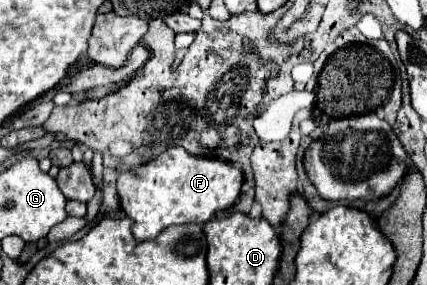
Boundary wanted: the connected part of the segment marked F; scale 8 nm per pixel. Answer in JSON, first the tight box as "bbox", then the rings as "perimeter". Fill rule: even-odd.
{"bbox":[117,146,243,240],"perimeter":[[[175,146],[167,148],[155,160],[137,168],[121,172],[117,178],[117,194],[123,212],[133,220],[135,240],[153,240],[163,228],[171,224],[199,224],[203,226],[217,212],[229,210],[241,192],[243,174],[231,162],[217,158],[191,156],[187,150]]]}

